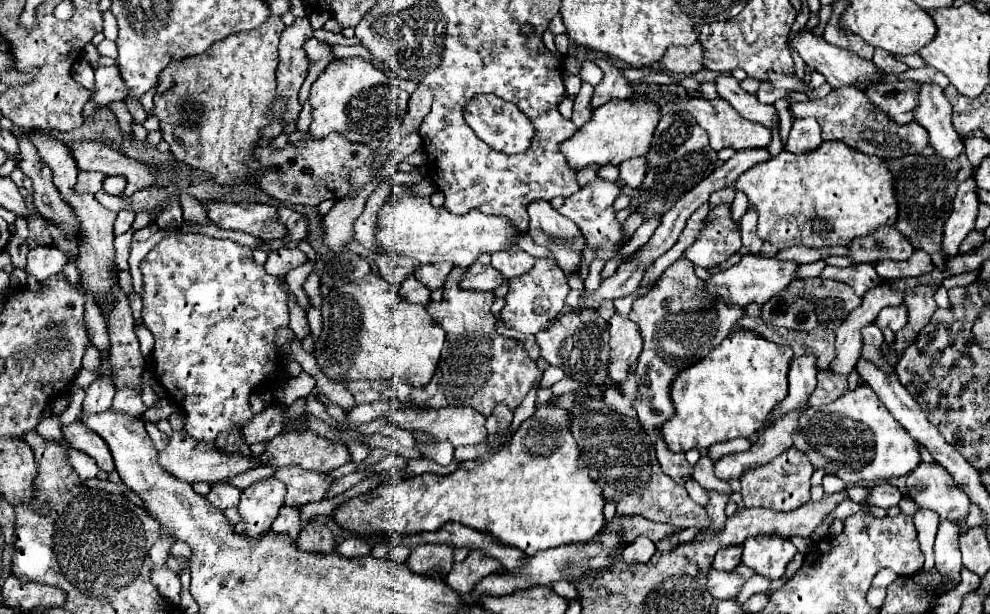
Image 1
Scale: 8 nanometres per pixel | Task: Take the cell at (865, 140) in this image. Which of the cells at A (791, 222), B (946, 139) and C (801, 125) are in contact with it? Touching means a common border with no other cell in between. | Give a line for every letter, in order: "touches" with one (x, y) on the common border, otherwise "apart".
A: touches (856, 149)
B: touches (924, 129)
C: touches (815, 120)

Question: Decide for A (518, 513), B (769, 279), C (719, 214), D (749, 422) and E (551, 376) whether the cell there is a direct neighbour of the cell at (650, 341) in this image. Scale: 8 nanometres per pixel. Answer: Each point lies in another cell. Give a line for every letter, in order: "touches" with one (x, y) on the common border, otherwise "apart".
A: touches (635, 364)
B: touches (721, 296)
C: touches (687, 260)
D: touches (685, 369)
E: apart

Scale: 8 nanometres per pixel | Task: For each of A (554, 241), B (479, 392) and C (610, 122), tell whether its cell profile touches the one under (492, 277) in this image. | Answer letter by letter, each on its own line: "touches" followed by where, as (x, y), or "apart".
A: apart
B: touches (470, 288)
C: apart

